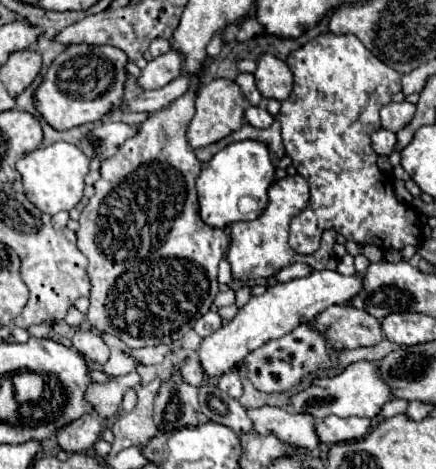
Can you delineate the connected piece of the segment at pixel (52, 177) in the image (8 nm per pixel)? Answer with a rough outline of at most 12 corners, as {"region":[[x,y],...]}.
{"region":[[57,142],[17,162],[27,198],[47,214],[83,198],[89,158]]}

